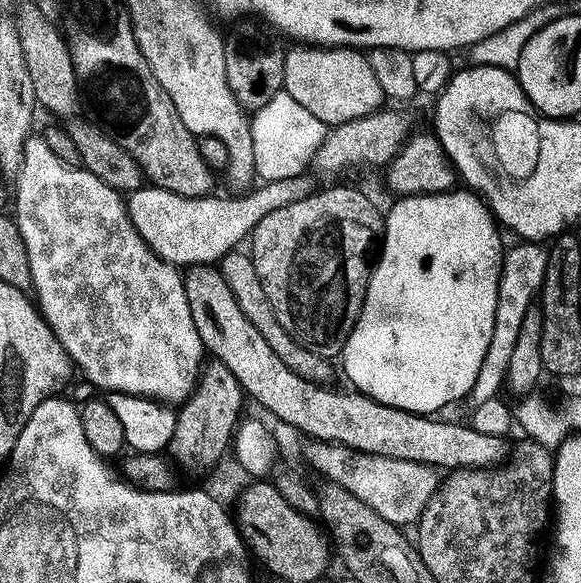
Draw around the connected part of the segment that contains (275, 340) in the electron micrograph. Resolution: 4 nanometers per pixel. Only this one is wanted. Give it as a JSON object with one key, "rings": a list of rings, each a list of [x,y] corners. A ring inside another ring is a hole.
{"rings":[[[229,252],[218,262],[217,268],[225,283],[229,283],[229,291],[233,291],[241,311],[245,311],[245,319],[249,319],[249,323],[253,323],[253,327],[261,331],[265,343],[269,343],[270,349],[277,354],[277,359],[281,359],[281,363],[285,363],[285,367],[289,367],[293,375],[301,375],[301,379],[316,383],[330,382],[332,362],[320,353],[309,351],[309,347],[297,343],[297,339],[293,339],[293,335],[289,335],[289,331],[285,331],[285,327],[277,323],[277,315],[273,315],[273,307],[269,303],[269,297],[265,295],[265,287],[261,287],[261,279],[257,279],[257,267],[253,267],[250,252]]]}

